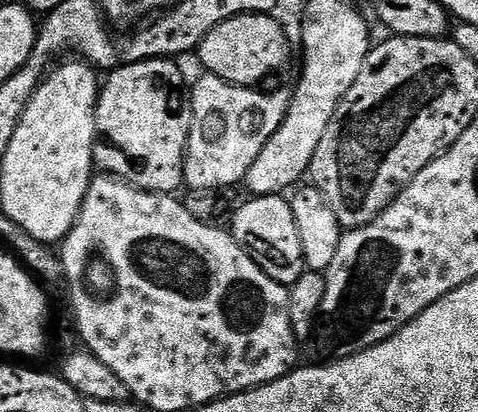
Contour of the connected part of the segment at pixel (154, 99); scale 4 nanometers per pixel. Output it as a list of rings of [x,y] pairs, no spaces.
[[[170,59],[120,65],[101,82],[94,112],[94,164],[103,174],[113,175],[146,193],[177,194],[183,188],[182,172],[186,144],[192,127],[192,96],[186,77]]]

